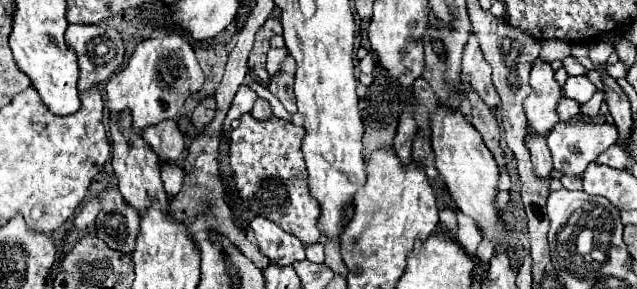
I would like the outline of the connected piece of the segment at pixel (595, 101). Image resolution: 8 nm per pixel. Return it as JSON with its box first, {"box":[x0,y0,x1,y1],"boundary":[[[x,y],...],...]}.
{"box":[580,90,604,117],"boundary":[[[596,90],[590,101],[580,106],[580,113],[589,117],[595,117],[599,114],[604,94],[600,90]]]}

